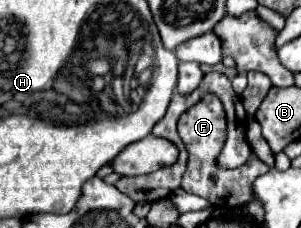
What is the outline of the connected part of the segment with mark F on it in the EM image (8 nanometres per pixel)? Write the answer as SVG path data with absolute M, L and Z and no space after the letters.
M209 94L203 96L203 100L199 100L199 104L191 106L187 112L181 114L179 118L179 136L183 138L183 142L187 144L189 150L189 162L187 162L187 172L183 174L183 184L181 188L185 192L197 194L205 200L209 200L211 204L215 204L215 208L223 208L223 210L233 210L233 208L241 208L243 204L247 204L253 198L253 182L263 176L269 166L265 162L261 162L257 158L257 154L249 156L247 164L239 166L239 168L219 168L217 158L225 146L227 140L227 118L225 118L225 110L223 104L217 96Z

